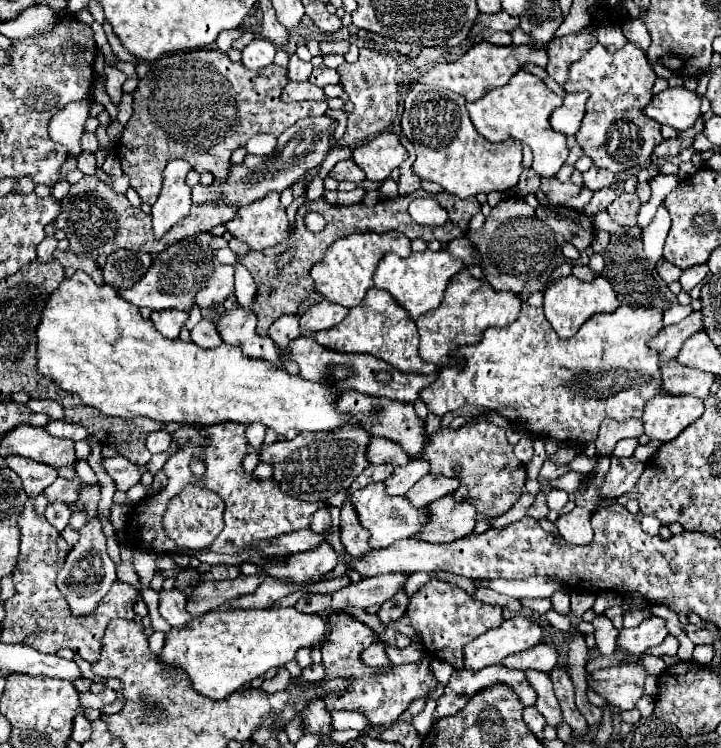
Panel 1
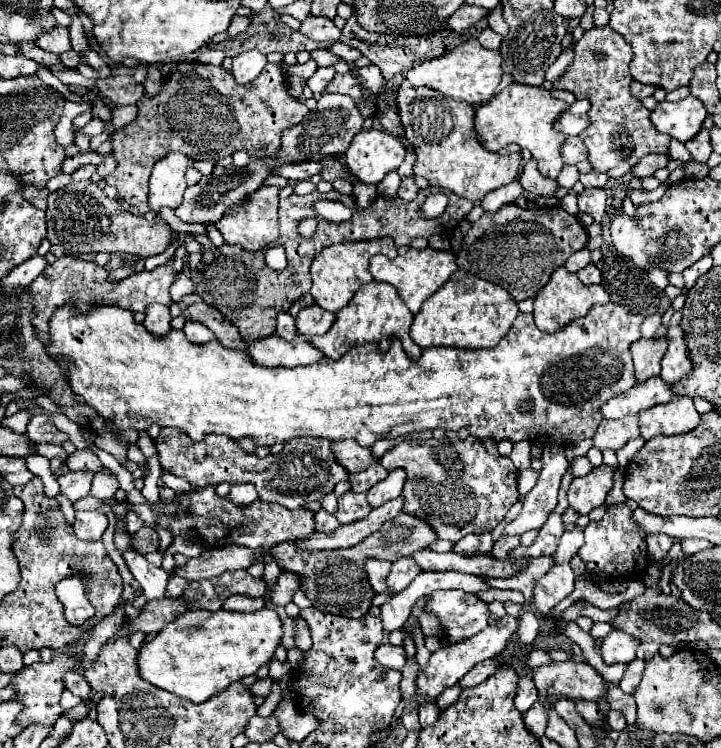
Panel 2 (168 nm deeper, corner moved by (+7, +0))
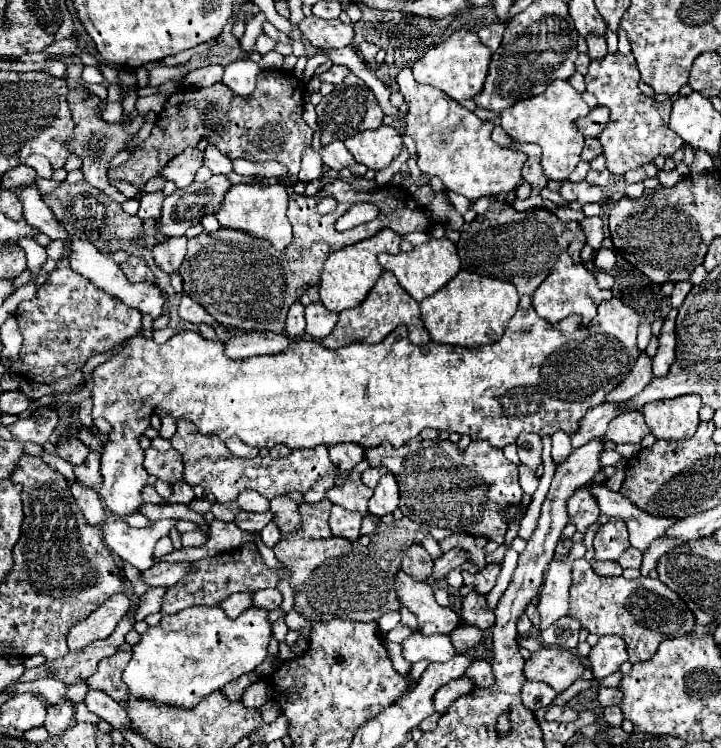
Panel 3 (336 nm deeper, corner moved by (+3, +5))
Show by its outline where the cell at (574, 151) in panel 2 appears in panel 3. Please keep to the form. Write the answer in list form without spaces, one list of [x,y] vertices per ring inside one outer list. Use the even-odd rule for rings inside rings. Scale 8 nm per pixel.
[[[585,138],[585,148],[583,148],[583,154],[581,154],[581,158],[583,160],[593,160],[595,156],[599,156],[601,154],[601,144],[599,144],[599,140],[597,138]]]

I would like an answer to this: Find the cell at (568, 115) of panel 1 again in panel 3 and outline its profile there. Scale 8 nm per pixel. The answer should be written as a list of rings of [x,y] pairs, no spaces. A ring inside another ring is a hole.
[[[595,106],[589,110],[587,116],[579,118],[575,124],[577,124],[577,130],[585,136],[599,136],[607,120],[609,120],[609,110],[605,106]]]

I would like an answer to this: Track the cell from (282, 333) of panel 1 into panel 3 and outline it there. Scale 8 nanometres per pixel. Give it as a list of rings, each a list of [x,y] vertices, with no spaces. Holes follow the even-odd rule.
[[[295,302],[289,306],[285,334],[289,338],[301,338],[305,334],[305,318],[303,318],[303,304],[301,302]]]

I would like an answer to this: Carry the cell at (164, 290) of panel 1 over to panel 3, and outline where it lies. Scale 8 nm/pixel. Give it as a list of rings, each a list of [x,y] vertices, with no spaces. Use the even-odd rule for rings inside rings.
[[[61,260],[57,268],[47,274],[37,294],[17,306],[15,318],[23,334],[23,348],[19,352],[23,360],[21,374],[39,384],[53,384],[59,378],[71,376],[81,370],[91,356],[111,350],[137,334],[142,327],[142,316],[139,310],[87,282],[79,272],[71,270],[67,260]]]

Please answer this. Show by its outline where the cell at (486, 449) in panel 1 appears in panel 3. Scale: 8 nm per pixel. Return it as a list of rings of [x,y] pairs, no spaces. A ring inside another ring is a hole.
[[[413,438],[399,448],[391,444],[367,448],[365,458],[369,460],[371,466],[385,466],[389,468],[391,474],[395,474],[401,490],[399,510],[403,512],[403,516],[411,518],[413,522],[419,522],[419,526],[427,530],[437,542],[445,538],[445,532],[465,532],[465,534],[483,534],[483,538],[493,538],[495,542],[503,544],[503,536],[507,530],[507,522],[503,522],[503,506],[515,506],[521,502],[523,496],[523,490],[519,486],[517,464],[505,460],[503,450],[491,448],[489,444],[483,442],[471,442],[462,452],[457,444],[449,440]]]

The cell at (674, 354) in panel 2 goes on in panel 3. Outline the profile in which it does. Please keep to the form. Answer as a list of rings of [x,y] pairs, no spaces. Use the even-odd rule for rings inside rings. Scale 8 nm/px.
[[[667,318],[661,334],[659,334],[659,348],[653,356],[653,372],[655,376],[665,376],[671,370],[671,362],[675,362],[675,320]]]

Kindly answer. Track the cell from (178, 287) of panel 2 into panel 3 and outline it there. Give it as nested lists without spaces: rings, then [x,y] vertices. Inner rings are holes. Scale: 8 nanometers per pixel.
[[[187,236],[169,238],[165,244],[157,244],[153,250],[155,264],[167,274],[179,272],[179,266],[183,264],[185,254],[187,254]]]

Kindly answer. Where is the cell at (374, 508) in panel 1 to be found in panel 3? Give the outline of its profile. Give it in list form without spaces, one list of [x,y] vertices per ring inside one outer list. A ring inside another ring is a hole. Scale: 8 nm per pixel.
[[[361,480],[359,482],[347,482],[343,486],[333,486],[325,498],[329,498],[333,504],[343,506],[347,510],[355,510],[359,514],[367,514],[367,502],[373,496],[373,490],[367,488]]]

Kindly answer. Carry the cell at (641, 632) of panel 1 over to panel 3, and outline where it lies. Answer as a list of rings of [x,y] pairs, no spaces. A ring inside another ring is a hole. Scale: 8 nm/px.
[[[615,634],[601,636],[599,642],[591,648],[589,660],[595,678],[603,680],[605,676],[617,672],[619,666],[627,660],[627,644],[621,638],[615,638]]]

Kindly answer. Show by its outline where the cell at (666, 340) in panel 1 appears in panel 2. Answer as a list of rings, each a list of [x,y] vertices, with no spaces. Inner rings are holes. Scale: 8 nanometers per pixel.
[[[639,339],[631,345],[631,355],[635,363],[635,379],[637,385],[645,383],[649,377],[659,375],[661,357],[667,349],[667,339]]]

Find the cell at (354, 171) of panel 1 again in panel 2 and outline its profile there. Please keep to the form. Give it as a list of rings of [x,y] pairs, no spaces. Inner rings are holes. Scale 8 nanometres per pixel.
[[[303,161],[303,163],[293,163],[293,165],[281,165],[277,167],[275,175],[285,177],[287,181],[307,181],[311,175],[321,171],[321,163],[317,161]]]

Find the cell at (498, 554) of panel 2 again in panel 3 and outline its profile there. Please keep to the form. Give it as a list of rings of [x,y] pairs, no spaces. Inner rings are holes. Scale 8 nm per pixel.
[[[487,562],[485,568],[477,574],[467,576],[467,572],[463,570],[463,580],[465,580],[463,584],[475,586],[475,592],[479,592],[479,594],[487,594],[495,586],[495,580],[497,580],[499,572],[501,572],[501,564],[489,564]]]

